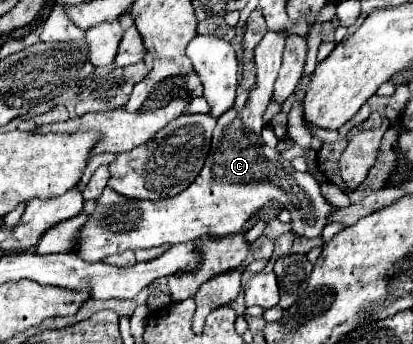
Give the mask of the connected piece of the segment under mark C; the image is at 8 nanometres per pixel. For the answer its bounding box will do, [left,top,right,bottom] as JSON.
[74,31,334,263]

